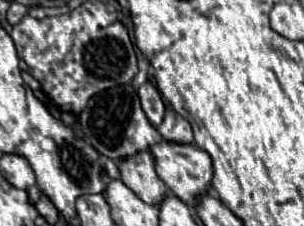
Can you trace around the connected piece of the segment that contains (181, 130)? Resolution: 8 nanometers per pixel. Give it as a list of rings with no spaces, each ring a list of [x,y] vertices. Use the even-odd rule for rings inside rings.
[[[172,108],[166,110],[164,122],[158,126],[158,132],[160,132],[162,138],[168,140],[168,142],[182,142],[182,144],[194,142],[190,122],[188,122],[186,118],[182,118],[178,112],[174,112]]]

